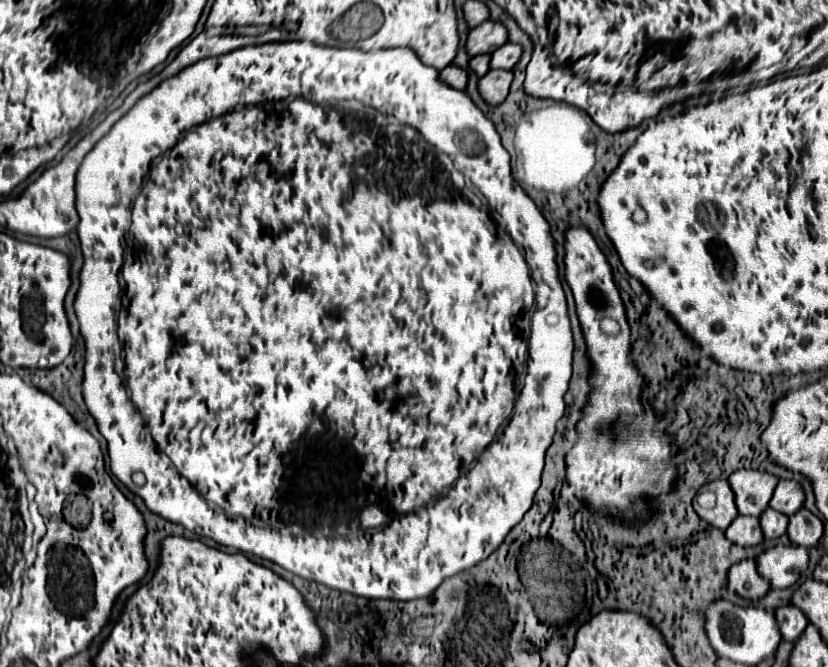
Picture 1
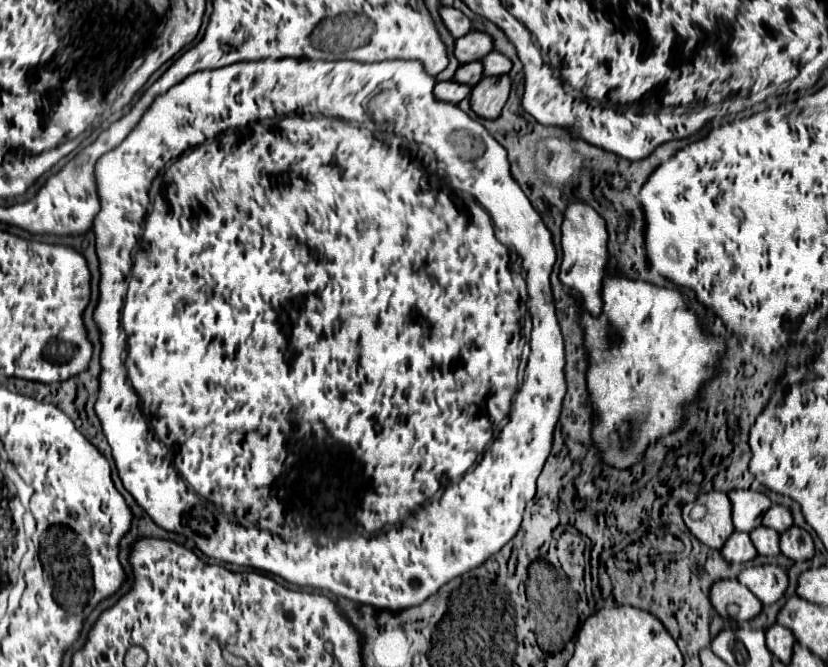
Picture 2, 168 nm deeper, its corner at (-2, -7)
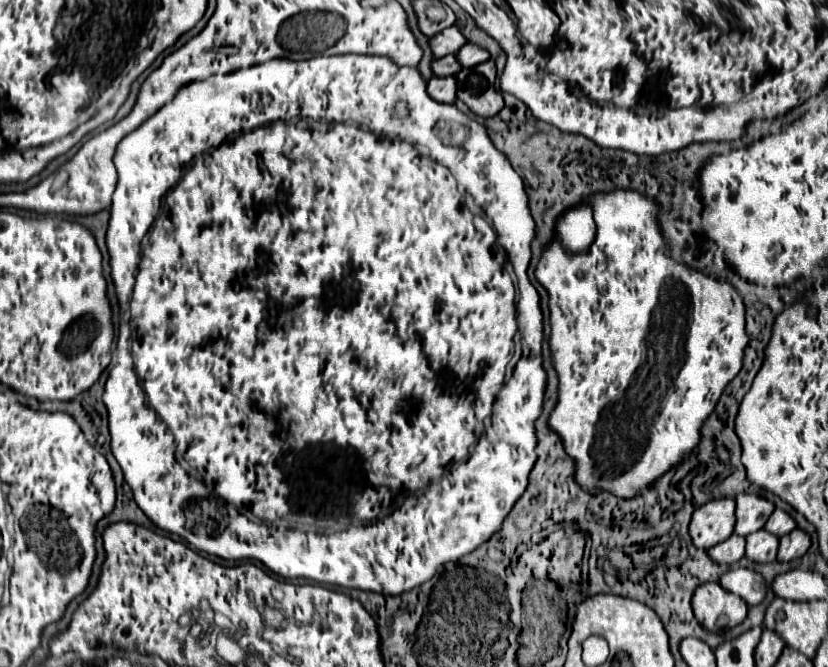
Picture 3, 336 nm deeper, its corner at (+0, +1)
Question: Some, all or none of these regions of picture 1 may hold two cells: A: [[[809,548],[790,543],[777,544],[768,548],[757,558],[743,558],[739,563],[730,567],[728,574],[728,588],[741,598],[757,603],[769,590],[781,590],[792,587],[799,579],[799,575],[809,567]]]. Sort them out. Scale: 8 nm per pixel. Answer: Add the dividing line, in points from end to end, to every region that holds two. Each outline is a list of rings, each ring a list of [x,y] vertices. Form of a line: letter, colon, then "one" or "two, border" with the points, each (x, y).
A: two, border (755, 558), (758, 572), (768, 581), (771, 589)

